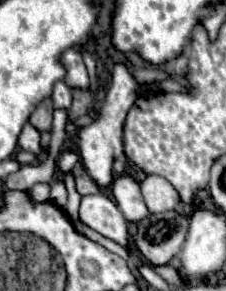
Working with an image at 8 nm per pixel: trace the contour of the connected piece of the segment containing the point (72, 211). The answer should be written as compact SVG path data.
M71 173L65 175L65 185L67 185L67 191L69 191L69 201L63 207L63 213L75 223L77 221L77 211L79 211L79 195L77 195L77 191L73 187L73 175Z

